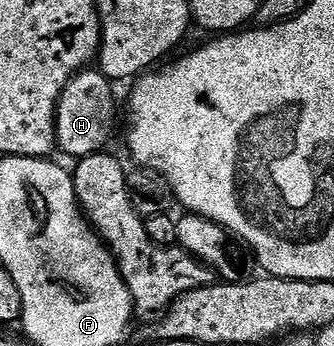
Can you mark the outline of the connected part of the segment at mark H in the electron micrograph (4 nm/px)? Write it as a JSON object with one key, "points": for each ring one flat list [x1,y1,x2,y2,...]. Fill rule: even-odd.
{"points":[[87,68,70,79,69,84,58,101,58,110,54,114,54,140,59,151,63,150,73,160,81,160,93,154,103,153,114,134,114,125,118,122,118,102,114,99,115,87,109,78,98,68]]}

